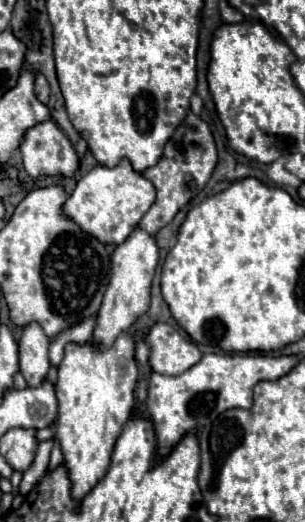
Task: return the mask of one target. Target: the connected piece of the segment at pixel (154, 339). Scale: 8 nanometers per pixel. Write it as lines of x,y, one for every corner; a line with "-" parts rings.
154,324
146,334
146,344
150,348
148,364
158,374
178,376
202,358
196,344
182,338
170,324

